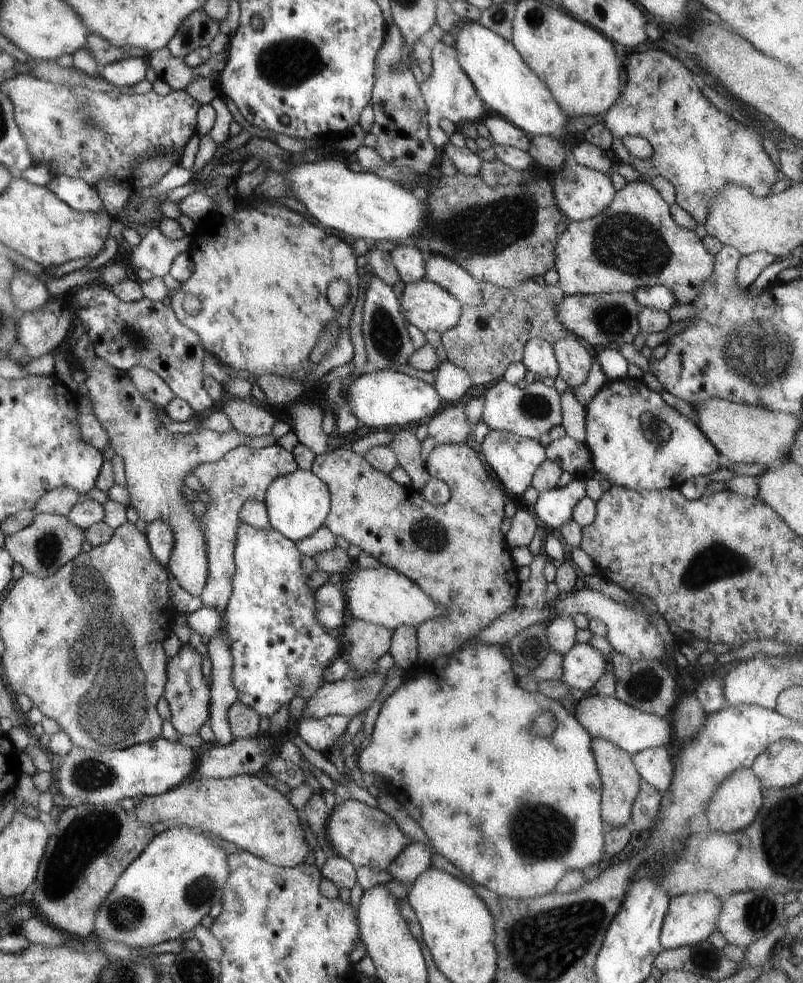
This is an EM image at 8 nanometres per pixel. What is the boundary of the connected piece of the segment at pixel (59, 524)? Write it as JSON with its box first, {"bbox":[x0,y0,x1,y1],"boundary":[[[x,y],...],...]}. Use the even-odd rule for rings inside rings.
{"bbox":[3,513,83,578],"boundary":[[[35,513],[27,527],[14,534],[5,535],[3,548],[24,571],[35,577],[46,578],[53,575],[64,563],[79,555],[83,542],[82,531],[69,522],[66,516]]]}

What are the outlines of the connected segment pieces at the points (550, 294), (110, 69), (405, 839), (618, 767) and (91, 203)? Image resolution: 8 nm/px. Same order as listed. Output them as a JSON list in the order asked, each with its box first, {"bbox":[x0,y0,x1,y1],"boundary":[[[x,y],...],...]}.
[{"bbox":[440,279,570,385],"boundary":[[[533,279],[525,280],[516,288],[505,289],[493,287],[493,284],[478,282],[482,293],[482,304],[478,306],[463,305],[459,321],[445,333],[440,334],[440,342],[445,359],[452,366],[466,371],[473,385],[492,384],[505,373],[510,363],[521,361],[524,345],[536,337],[553,345],[557,340],[566,338],[570,331],[558,320],[557,308],[565,298],[565,294],[558,288],[558,284],[539,286]]]},{"bbox":[99,57,147,88],"boundary":[[[128,57],[103,66],[99,75],[107,83],[123,88],[143,80],[147,69],[141,57]]]},{"bbox":[326,799,411,871],"boundary":[[[354,799],[345,800],[343,804],[335,806],[335,809],[330,813],[329,821],[326,821],[326,839],[329,840],[335,855],[346,859],[355,868],[367,866],[373,871],[386,871],[387,866],[399,855],[399,852],[411,842],[409,836],[399,830],[399,826],[385,810],[369,808]]]},{"bbox":[591,737,641,829],"boundary":[[[600,737],[591,740],[591,751],[600,775],[600,818],[606,829],[624,826],[631,817],[632,805],[637,795],[641,778],[632,762],[632,755],[615,744]]]},{"bbox":[45,174,104,213],"boundary":[[[57,174],[45,187],[72,210],[81,213],[104,210],[103,198],[93,185],[87,185],[82,179]]]}]

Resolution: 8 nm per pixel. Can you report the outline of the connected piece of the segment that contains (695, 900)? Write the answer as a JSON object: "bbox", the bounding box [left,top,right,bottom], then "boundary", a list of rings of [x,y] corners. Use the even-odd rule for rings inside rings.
{"bbox":[659,892,720,949],"boundary":[[[711,892],[686,893],[671,897],[660,929],[659,943],[662,949],[675,949],[705,941],[716,930],[715,920],[719,912],[720,900]]]}

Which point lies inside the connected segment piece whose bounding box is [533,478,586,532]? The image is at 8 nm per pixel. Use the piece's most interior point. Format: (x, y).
(554, 507)

